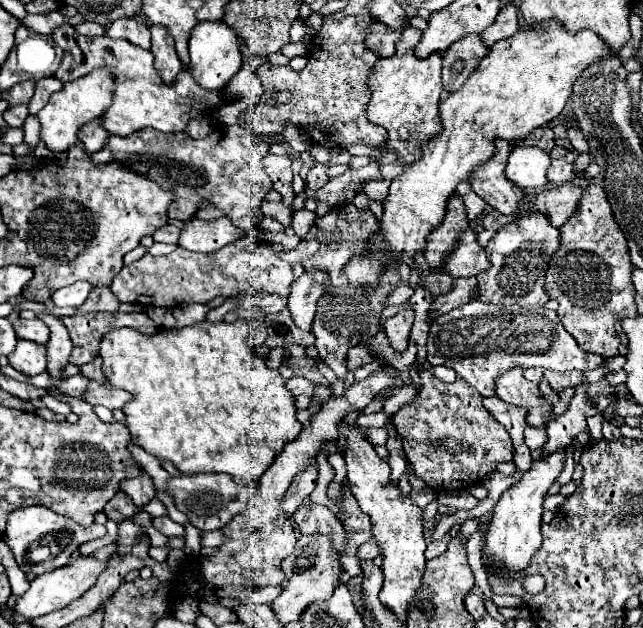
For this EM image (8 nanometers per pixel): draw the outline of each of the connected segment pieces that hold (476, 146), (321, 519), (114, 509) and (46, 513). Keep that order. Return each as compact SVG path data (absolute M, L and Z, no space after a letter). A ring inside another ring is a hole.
M556 19L540 27L542 31L534 27L518 29L510 39L498 41L468 77L464 87L450 93L440 103L442 133L422 145L422 157L392 181L390 195L384 201L380 233L370 239L372 251L350 259L344 267L354 287L376 287L382 263L390 259L400 261L402 255L414 259L416 253L426 247L426 235L442 223L448 197L456 191L456 185L468 181L468 173L494 155L494 137L512 141L556 119L566 107L582 71L612 55L608 43L602 43L594 31L582 29L578 33L568 33ZM380 247L388 251L378 251Z
M302 503L294 513L294 521L302 535L312 535L314 531L320 535L328 535L332 541L332 549L338 555L338 561L348 551L346 531L328 507L314 505L314 503Z
M122 491L118 495L114 495L112 501L108 501L108 507L104 507L106 517L116 521L116 523L122 523L124 519L132 517L136 511L140 511L140 509Z
M34 505L34 507L24 507L20 511L12 511L12 515L8 515L8 523L6 523L6 531L4 531L4 541L6 545L12 549L14 559L18 561L18 565L22 567L22 571L26 573L34 573L34 575L42 575L48 573L56 567L66 565L68 557L82 545L88 543L96 537L104 537L106 535L106 527L94 523L92 527L84 529L78 523L74 523L72 519L54 513L48 507L42 505Z

